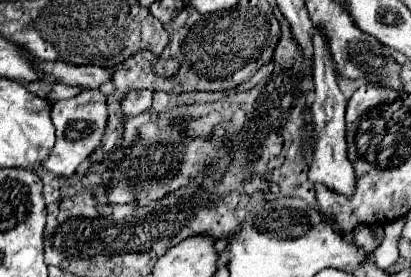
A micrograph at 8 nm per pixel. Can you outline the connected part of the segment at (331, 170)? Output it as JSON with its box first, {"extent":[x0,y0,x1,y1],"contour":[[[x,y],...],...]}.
{"extent":[310,31,354,195],"contour":[[[316,31],[312,35],[314,39],[314,87],[316,87],[316,99],[312,103],[312,121],[316,127],[316,145],[314,145],[314,157],[310,163],[310,181],[312,183],[324,183],[336,193],[352,195],[354,193],[354,169],[346,157],[346,97],[342,95],[338,87],[338,75],[336,65],[332,63],[332,55],[328,51],[328,39],[324,39],[322,31]]]}

